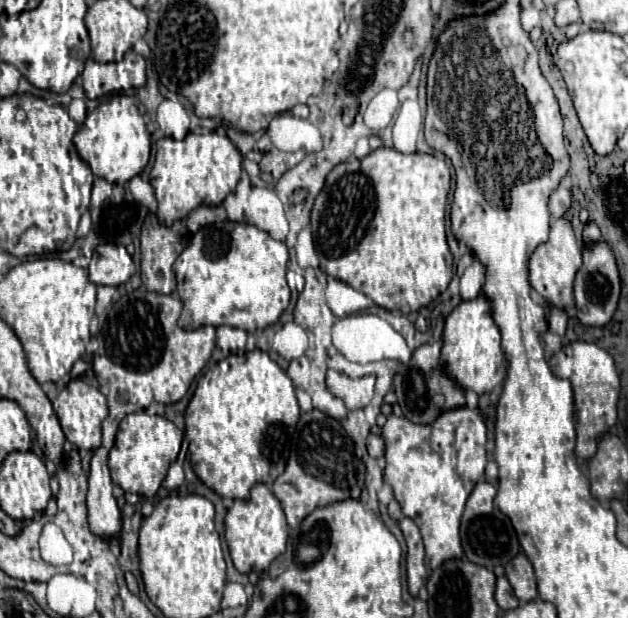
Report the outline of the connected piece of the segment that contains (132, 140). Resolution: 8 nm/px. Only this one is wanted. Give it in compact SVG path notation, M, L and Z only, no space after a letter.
M115 94L101 102L81 124L79 132L73 136L73 144L79 156L91 166L93 174L111 184L125 184L141 174L151 154L151 136L143 116L139 114L135 100L125 94Z

